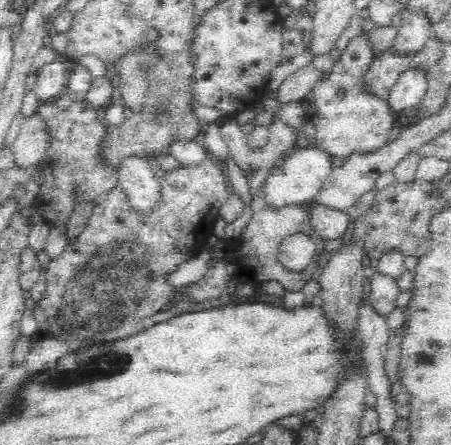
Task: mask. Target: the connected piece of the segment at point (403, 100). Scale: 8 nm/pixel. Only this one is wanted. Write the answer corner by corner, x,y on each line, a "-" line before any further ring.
418,67
402,70
391,88
389,108
396,112
416,108
423,102
427,88
426,70

